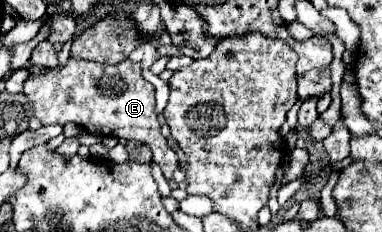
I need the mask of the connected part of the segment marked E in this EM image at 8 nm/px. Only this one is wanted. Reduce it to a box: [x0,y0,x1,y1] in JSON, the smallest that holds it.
[25,60,177,178]

